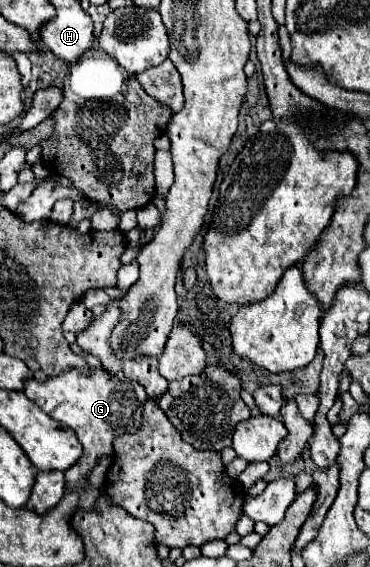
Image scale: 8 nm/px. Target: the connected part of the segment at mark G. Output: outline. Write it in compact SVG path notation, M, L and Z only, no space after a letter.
M70 368L44 382L38 382L34 378L28 380L24 394L32 402L36 402L40 410L50 418L76 432L84 454L72 468L66 470L66 488L80 492L80 508L92 510L96 498L100 496L100 490L88 488L86 476L96 466L100 456L112 454L112 440L120 432L134 432L140 426L142 404L148 398L144 386L140 386L136 380L128 380L124 372L110 374L104 368L90 368L90 374L84 374L76 368Z

